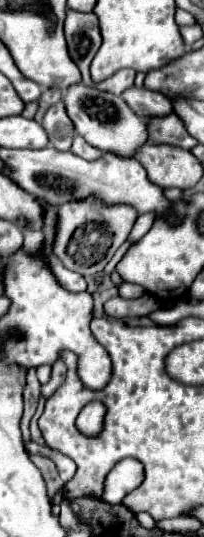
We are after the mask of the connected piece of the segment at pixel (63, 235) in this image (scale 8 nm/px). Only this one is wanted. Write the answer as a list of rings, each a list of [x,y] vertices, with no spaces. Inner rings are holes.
[[[95,196],[85,200],[71,200],[59,206],[57,238],[53,254],[63,262],[65,268],[79,272],[81,276],[95,276],[113,258],[117,248],[129,238],[129,232],[137,220],[137,210],[129,204],[105,206]]]

